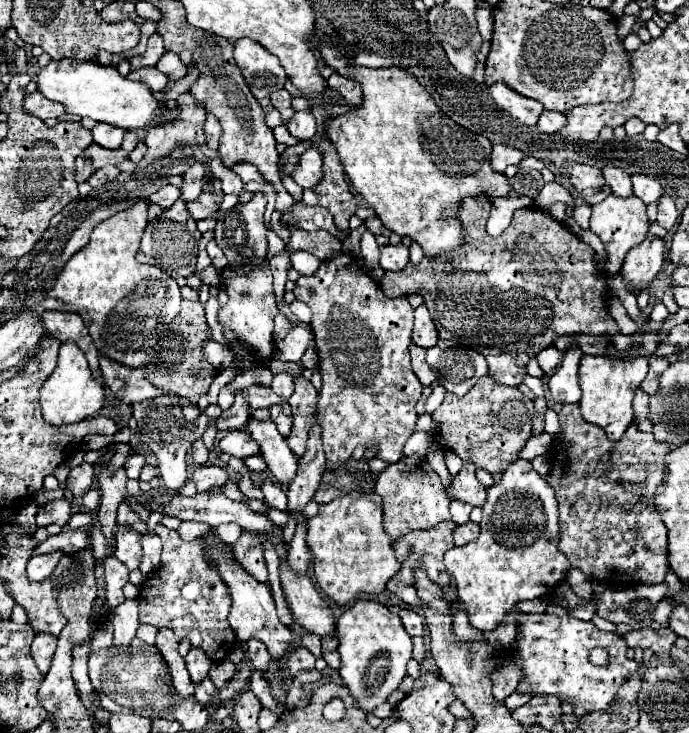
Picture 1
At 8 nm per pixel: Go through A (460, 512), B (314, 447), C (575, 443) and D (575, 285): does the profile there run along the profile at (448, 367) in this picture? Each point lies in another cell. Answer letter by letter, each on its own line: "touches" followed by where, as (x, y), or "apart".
A: apart
B: apart
C: apart
D: touches (463, 345)

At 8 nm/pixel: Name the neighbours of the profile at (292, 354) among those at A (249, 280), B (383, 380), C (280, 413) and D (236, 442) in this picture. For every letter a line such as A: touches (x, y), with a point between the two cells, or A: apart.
A: touches (273, 350)
B: touches (311, 331)
C: apart
D: apart

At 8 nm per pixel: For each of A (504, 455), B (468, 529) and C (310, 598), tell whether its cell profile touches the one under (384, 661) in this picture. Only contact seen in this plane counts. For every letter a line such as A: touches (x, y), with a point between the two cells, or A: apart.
A: apart
B: apart
C: touches (335, 627)

